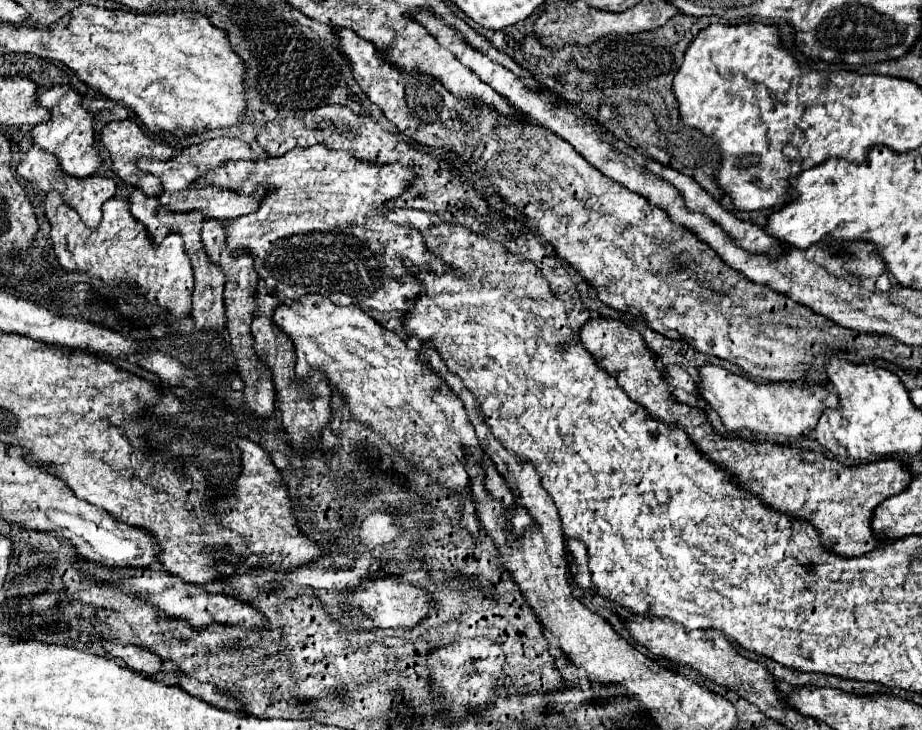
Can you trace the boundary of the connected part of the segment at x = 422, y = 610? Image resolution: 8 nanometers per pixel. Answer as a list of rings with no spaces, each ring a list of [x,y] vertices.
[[[373,577],[373,581],[367,583],[367,587],[359,585],[357,589],[349,591],[347,603],[351,607],[361,609],[361,613],[365,617],[369,617],[373,627],[377,627],[377,629],[389,629],[389,627],[391,629],[397,629],[397,627],[413,629],[415,625],[419,625],[419,621],[429,617],[429,613],[433,609],[433,601],[431,601],[429,591],[425,591],[417,585],[411,585],[407,581],[393,581],[387,577],[379,577],[379,579]]]

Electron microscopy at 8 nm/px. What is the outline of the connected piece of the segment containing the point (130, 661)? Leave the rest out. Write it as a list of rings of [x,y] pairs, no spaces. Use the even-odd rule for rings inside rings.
[[[103,639],[103,647],[117,659],[123,659],[131,669],[135,669],[137,673],[145,673],[145,675],[155,675],[161,671],[161,659],[137,645],[121,645],[109,639]]]

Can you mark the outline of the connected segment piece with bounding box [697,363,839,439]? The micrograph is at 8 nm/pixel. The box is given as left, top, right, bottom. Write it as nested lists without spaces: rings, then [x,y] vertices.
[[[703,365],[699,367],[697,389],[701,397],[719,413],[727,429],[745,429],[751,433],[777,433],[789,439],[805,435],[815,429],[819,415],[825,409],[837,409],[839,399],[835,393],[821,385],[805,383],[755,383],[743,375],[731,373],[725,367]]]

